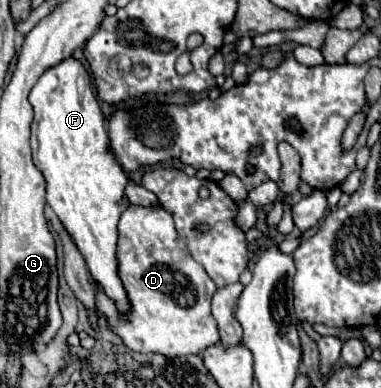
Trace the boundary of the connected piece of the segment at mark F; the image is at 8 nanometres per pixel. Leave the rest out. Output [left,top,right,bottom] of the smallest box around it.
[29,58,131,316]

